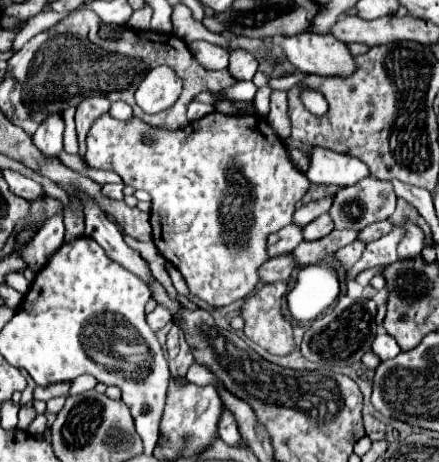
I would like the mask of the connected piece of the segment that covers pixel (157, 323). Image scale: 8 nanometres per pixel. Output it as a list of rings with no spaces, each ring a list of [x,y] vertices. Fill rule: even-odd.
[[[156,307],[152,313],[146,315],[146,323],[150,323],[150,329],[158,333],[166,323],[170,321],[170,311],[164,311],[164,307]]]

